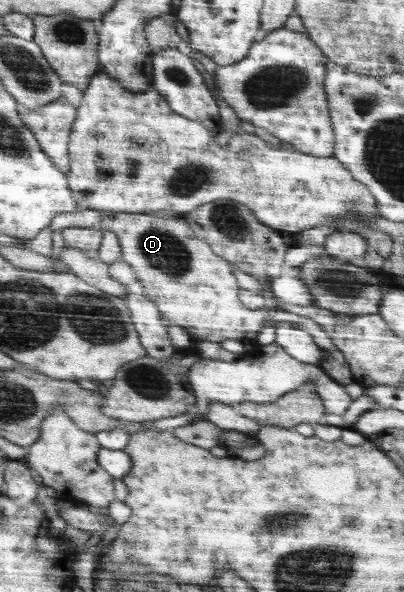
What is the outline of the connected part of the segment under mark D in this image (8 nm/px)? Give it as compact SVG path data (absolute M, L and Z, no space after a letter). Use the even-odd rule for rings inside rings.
M116 212L113 216L105 214L99 225L104 233L112 231L117 235L122 260L134 269L136 279L143 283L144 295L154 301L165 325L173 324L189 331L193 342L237 339L255 344L267 323L273 327L279 323L291 323L307 331L313 342L325 352L325 361L318 366L327 376L339 383L353 381L341 351L333 346L331 338L315 321L276 307L246 309L237 297L239 285L226 258L216 254L211 245L195 235L188 223L181 219L165 219L151 213Z

